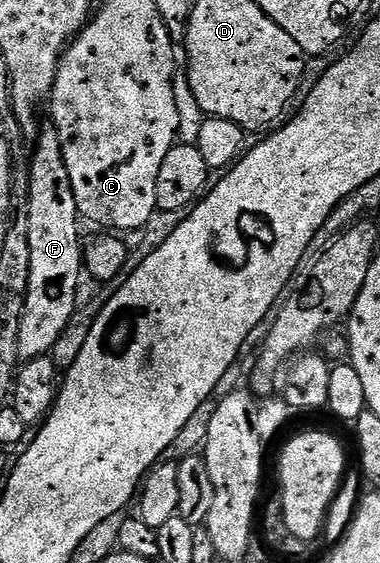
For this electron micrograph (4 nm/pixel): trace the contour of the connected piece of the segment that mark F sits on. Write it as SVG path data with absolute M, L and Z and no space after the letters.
M51 126L41 127L35 137L36 149L32 152L32 165L26 171L28 182L28 240L26 247L30 250L30 270L28 271L28 289L24 295L24 309L18 326L18 342L16 354L21 361L33 360L39 356L47 356L58 338L66 330L72 316L78 312L76 307L76 287L82 276L82 239L80 228L76 225L78 213L74 202L74 190L70 186L70 174L66 170L66 162L62 154L62 146L58 142L56 129Z

